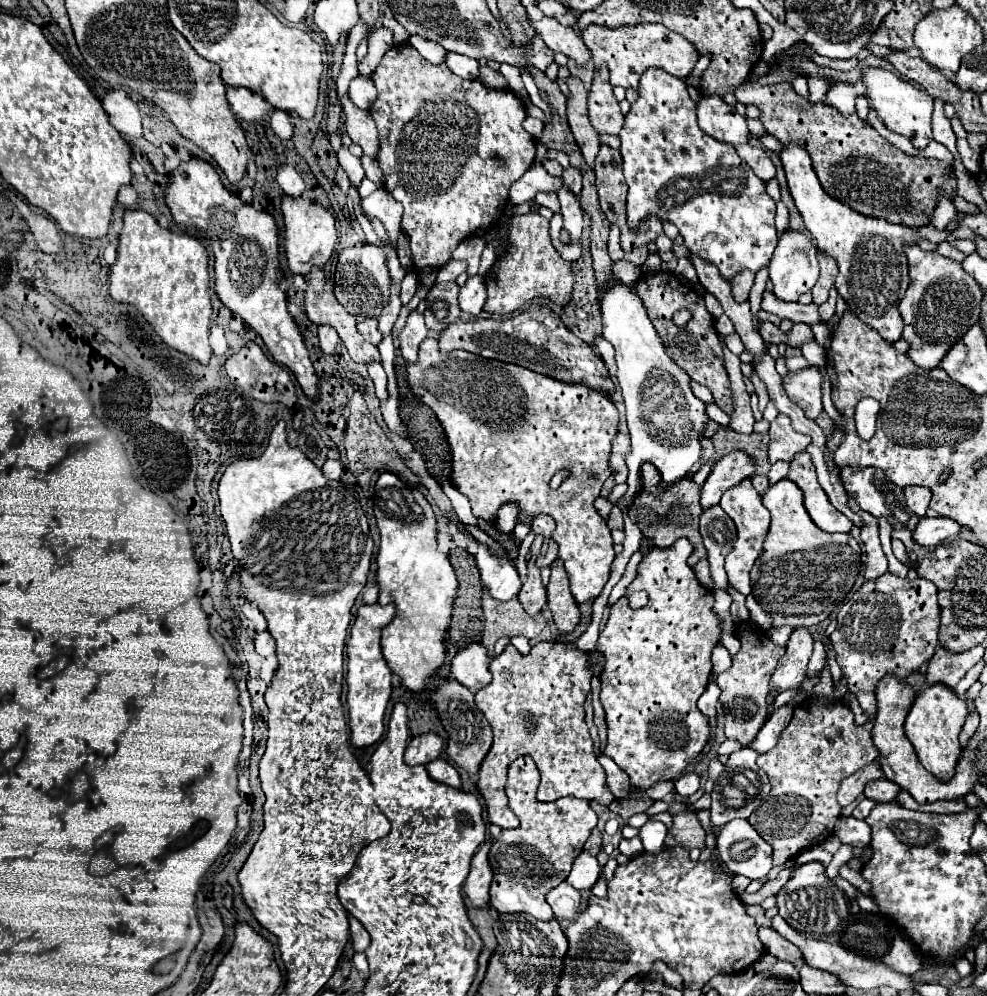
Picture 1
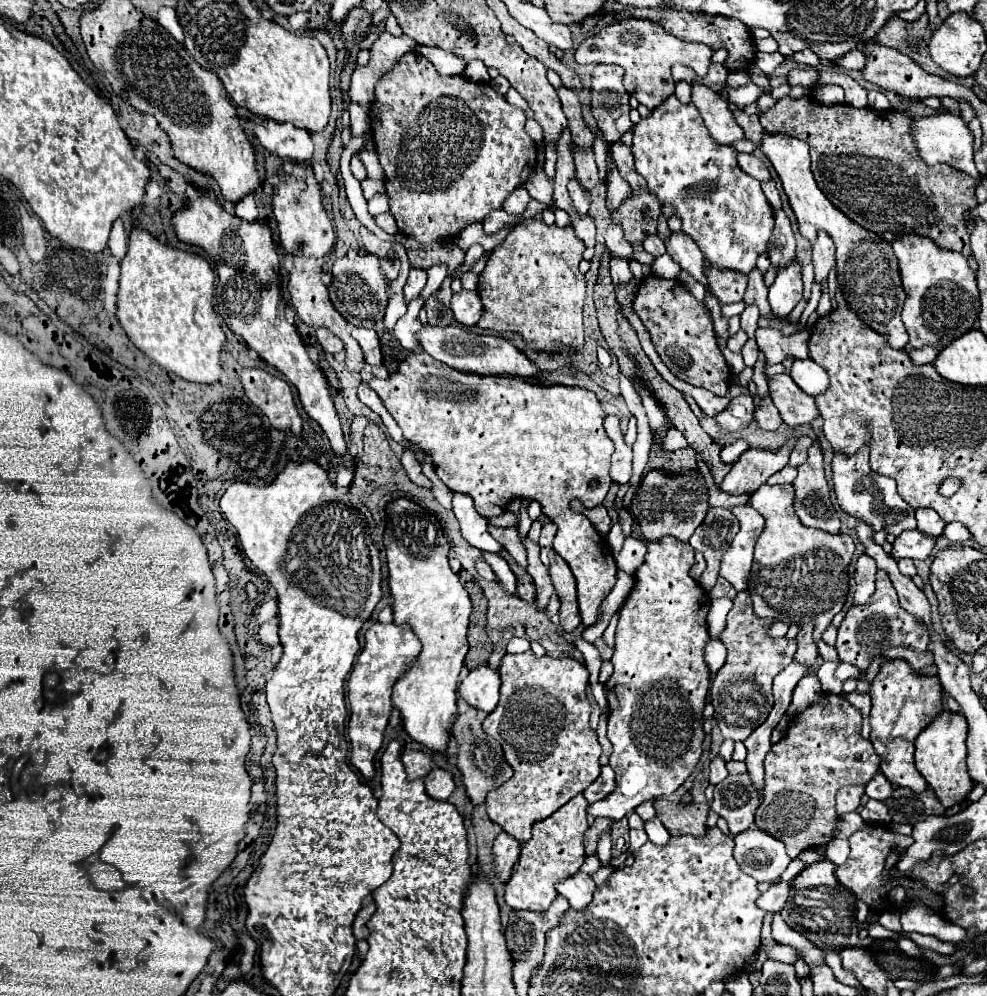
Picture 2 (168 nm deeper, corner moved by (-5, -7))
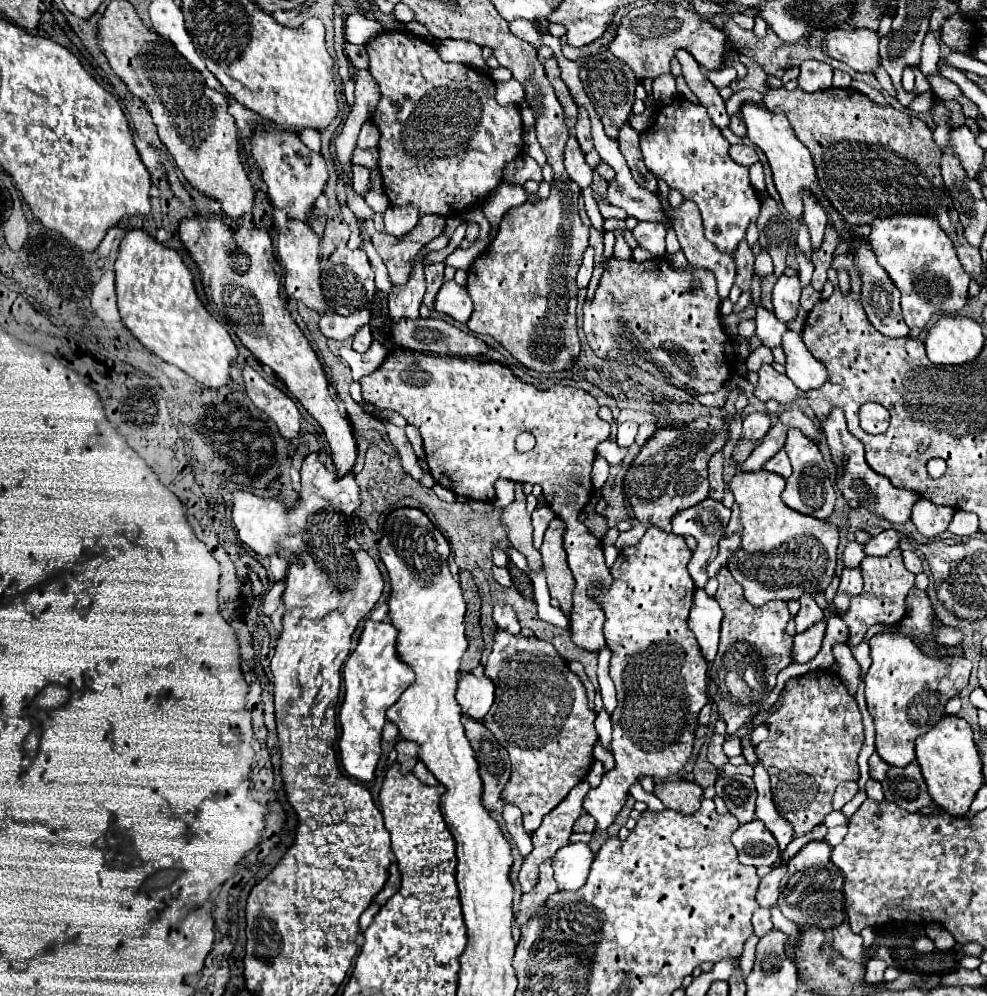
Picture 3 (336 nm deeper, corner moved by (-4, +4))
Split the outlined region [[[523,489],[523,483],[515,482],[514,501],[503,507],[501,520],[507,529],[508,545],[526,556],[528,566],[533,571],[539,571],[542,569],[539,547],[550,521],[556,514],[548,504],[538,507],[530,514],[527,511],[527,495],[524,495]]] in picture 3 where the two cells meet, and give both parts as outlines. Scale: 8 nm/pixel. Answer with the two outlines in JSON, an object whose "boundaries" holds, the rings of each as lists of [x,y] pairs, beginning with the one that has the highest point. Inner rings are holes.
{"boundaries":[[[[515,482],[515,498],[510,505],[503,507],[502,524],[507,529],[507,543],[526,556],[528,566],[533,571],[542,569],[539,550],[533,544],[533,525],[531,514],[527,511],[527,495],[523,483]]],[[[545,504],[543,507],[538,507],[531,513],[531,523],[533,525],[533,544],[539,550],[542,545],[542,537],[550,524],[550,521],[556,517],[552,508]]]]}

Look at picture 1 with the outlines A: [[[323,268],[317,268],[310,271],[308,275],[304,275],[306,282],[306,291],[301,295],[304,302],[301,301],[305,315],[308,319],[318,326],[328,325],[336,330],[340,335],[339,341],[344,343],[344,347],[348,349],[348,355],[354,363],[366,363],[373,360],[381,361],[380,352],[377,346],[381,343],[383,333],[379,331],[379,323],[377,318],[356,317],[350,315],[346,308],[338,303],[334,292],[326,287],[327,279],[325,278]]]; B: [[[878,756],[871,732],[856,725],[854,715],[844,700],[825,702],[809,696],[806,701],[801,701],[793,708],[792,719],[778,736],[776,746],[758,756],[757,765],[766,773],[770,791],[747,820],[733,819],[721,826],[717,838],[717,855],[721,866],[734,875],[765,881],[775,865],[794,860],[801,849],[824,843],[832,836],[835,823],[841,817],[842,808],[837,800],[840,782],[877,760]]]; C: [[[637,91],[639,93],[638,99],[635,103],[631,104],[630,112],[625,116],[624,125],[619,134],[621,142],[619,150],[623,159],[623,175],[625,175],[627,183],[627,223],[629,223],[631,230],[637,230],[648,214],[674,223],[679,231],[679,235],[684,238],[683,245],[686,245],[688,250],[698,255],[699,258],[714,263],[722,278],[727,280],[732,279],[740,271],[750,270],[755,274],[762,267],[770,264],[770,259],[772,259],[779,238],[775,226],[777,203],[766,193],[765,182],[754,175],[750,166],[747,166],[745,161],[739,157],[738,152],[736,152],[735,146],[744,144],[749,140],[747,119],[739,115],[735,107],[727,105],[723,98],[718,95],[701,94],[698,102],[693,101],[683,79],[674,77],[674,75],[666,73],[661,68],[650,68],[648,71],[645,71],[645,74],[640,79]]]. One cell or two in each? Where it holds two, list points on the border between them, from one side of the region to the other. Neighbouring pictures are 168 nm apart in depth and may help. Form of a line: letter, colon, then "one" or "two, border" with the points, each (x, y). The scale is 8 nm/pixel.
A: two, border (356, 317), (355, 325), (361, 336), (376, 346)
B: two, border (747, 820), (772, 848), (771, 857), (774, 866)
C: two, border (696, 102), (697, 125), (710, 137), (734, 146)

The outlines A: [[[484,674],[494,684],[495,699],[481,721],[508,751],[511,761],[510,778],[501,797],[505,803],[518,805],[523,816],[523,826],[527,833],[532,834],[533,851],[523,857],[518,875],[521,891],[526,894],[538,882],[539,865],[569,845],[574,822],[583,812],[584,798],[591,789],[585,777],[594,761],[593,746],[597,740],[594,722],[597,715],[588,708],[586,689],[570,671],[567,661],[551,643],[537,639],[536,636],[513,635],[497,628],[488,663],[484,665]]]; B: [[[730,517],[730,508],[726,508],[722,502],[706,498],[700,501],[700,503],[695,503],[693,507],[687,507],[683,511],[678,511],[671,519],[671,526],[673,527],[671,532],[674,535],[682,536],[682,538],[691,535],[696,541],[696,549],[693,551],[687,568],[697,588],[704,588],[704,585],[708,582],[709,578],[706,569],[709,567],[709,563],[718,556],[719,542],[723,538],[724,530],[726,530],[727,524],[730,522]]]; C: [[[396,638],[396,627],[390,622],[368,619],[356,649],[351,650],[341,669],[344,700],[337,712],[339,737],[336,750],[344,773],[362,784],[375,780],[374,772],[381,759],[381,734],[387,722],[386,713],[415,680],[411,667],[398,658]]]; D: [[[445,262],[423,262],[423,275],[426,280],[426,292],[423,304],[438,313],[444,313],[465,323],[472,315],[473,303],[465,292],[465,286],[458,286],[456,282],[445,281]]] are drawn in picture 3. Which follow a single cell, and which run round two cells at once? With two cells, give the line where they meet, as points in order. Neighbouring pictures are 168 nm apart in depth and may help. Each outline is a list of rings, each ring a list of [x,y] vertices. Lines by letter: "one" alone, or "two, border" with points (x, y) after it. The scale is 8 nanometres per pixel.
A: two, border (584, 780), (580, 780), (541, 820), (533, 833)
B: one
C: one
D: two, border (445, 281), (439, 287), (433, 300), (434, 309)

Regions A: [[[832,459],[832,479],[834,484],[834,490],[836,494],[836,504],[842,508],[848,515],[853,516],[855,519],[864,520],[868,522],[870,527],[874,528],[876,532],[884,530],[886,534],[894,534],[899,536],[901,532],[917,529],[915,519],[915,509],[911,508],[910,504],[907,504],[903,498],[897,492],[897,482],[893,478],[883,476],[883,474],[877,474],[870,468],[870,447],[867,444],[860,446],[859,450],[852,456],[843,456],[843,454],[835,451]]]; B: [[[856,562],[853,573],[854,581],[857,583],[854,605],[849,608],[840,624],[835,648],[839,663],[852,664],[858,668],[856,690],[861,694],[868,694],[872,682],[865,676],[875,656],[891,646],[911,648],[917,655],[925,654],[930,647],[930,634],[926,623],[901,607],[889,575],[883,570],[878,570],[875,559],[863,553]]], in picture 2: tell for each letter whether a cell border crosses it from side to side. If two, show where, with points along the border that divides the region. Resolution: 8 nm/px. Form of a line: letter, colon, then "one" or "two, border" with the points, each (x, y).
A: one
B: two, border (878, 570), (875, 575), (875, 588), (872, 596), (865, 603), (854, 605)

